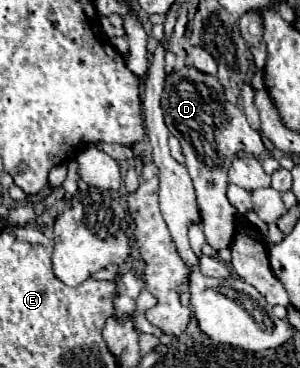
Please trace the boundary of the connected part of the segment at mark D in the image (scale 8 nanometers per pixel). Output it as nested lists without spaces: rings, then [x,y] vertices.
[[[182,67],[178,73],[166,77],[162,107],[166,127],[182,143],[186,155],[186,167],[196,189],[206,241],[212,249],[224,249],[230,245],[234,231],[242,221],[242,215],[226,199],[228,167],[238,157],[238,153],[264,153],[260,133],[248,125],[244,113],[236,105],[226,101],[224,87],[218,83],[218,79],[212,75],[204,75],[194,67]]]

